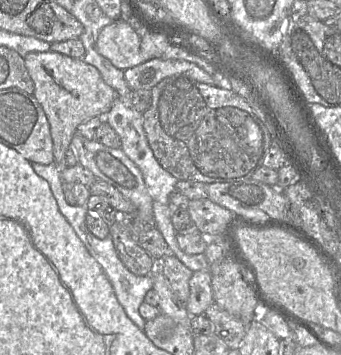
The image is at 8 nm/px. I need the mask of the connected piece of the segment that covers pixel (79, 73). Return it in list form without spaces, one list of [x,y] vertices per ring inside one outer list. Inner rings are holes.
[[[52,51],[30,52],[23,59],[34,83],[33,96],[48,119],[53,141],[53,163],[61,173],[68,167],[65,153],[77,127],[93,117],[105,118],[117,94],[104,82],[96,68],[82,59]]]

